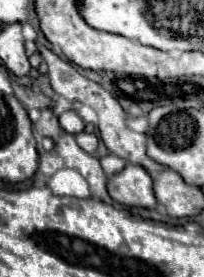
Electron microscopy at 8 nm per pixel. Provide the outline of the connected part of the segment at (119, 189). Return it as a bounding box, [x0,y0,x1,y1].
[109,164,157,208]

